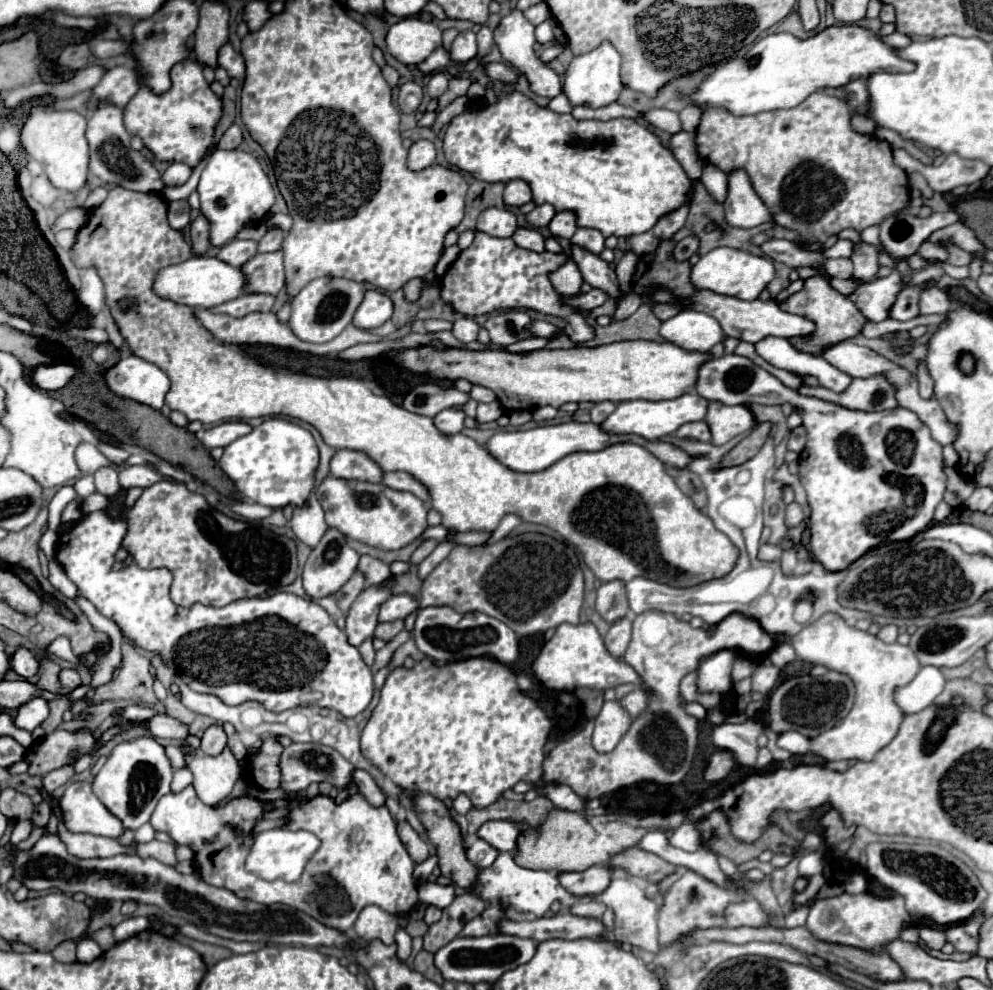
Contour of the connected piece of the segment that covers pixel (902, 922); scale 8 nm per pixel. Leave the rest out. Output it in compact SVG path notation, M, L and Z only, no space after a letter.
M844 892L844 894L834 896L834 898L814 900L810 906L806 928L818 940L872 950L872 948L882 948L890 940L898 938L898 932L914 920L916 918L912 914L908 914L908 910L904 908L904 900L900 896L876 898L872 894L852 896L852 894Z

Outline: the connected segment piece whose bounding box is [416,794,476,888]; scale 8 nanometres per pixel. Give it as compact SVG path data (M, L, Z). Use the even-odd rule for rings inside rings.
M418 794L418 796L416 796L416 812L420 814L420 818L422 818L424 826L426 826L426 834L428 834L428 838L430 838L430 842L438 848L436 854L438 854L438 858L440 858L438 866L440 866L440 870L442 870L442 876L452 878L452 882L454 882L456 886L470 888L470 886L476 882L476 866L468 862L468 858L466 858L466 854L464 854L464 850L466 850L466 848L464 848L464 840L462 840L462 836L460 836L458 826L456 826L454 820L450 818L450 812L448 812L448 808L444 806L444 802L436 800L436 798L430 796L430 794Z

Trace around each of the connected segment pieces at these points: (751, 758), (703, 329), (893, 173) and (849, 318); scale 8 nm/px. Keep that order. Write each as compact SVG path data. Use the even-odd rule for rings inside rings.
M752 718L742 724L718 724L712 728L712 742L716 748L730 750L742 766L756 768L758 756L758 736L764 732L764 726Z
M682 310L680 314L662 322L660 336L688 352L706 354L724 338L724 332L712 316L696 310Z
M824 92L810 94L796 108L752 116L734 116L728 110L706 110L696 130L696 144L700 158L716 164L722 172L744 168L756 194L770 210L772 220L786 230L798 232L806 242L826 242L830 234L846 228L864 232L870 226L880 226L886 216L910 206L908 174L894 162L892 146L876 136L854 132L846 102Z
M822 276L806 278L804 288L788 296L780 306L790 314L802 314L804 318L810 318L816 324L814 338L810 338L810 342L806 342L806 338L788 338L788 342L796 350L806 350L808 354L814 354L814 356L822 356L822 346L830 346L830 342L844 342L858 336L866 324L866 318L856 308L856 304L848 296L842 296L838 290L834 290L832 284L828 284L828 280Z

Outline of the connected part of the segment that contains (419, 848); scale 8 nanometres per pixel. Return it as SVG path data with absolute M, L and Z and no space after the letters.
M398 818L396 820L396 828L398 828L398 836L406 848L406 852L410 854L410 858L420 864L424 862L428 856L430 856L430 846L428 842L404 820L404 818Z

